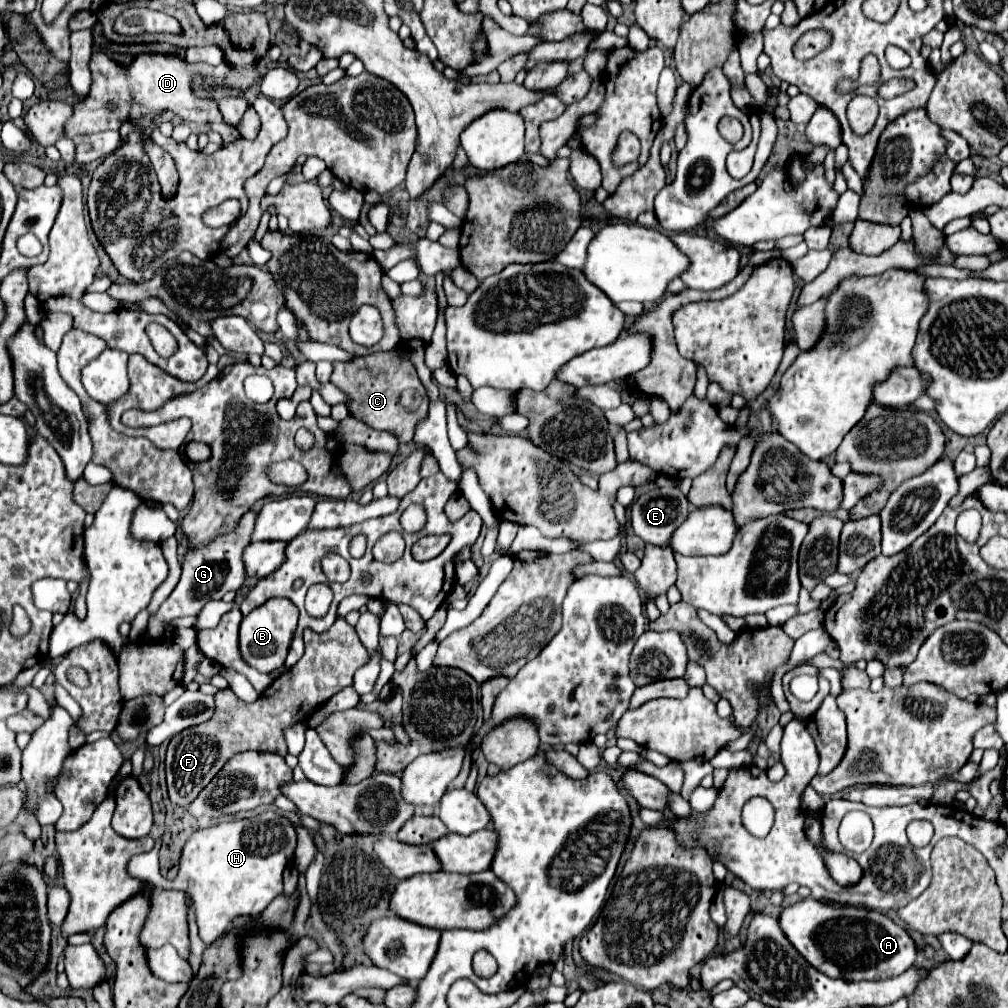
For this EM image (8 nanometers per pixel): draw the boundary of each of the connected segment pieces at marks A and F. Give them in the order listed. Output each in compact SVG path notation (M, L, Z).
M807 897L785 907L779 921L795 949L815 965L815 969L829 977L841 977L847 981L891 979L905 973L919 955L919 945L899 923L867 907L823 903Z
M337 619L327 631L315 633L305 629L303 635L305 653L303 657L281 677L277 677L261 695L261 701L243 703L231 689L215 695L217 711L211 721L189 727L177 733L167 747L167 789L171 803L187 807L203 787L221 771L221 767L241 751L269 751L275 755L287 755L285 727L293 727L303 721L303 715L313 715L333 693L351 685L353 673L367 661L369 653L361 645L355 629L345 621Z

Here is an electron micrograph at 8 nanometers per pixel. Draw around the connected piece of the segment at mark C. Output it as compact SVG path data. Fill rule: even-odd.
M397 347L387 353L373 353L369 357L355 357L347 363L333 363L333 375L331 383L337 385L341 391L349 395L349 411L353 417L363 421L365 425L377 430L386 430L393 433L399 443L410 442L414 435L415 425L427 417L427 399L423 397L423 403L417 411L407 411L399 405L399 395L405 389L423 391L421 381L417 377L415 365L409 361L409 351L403 347Z

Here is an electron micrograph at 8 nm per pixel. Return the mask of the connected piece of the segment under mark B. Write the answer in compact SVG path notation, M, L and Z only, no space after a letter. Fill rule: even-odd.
M269 599L265 605L257 607L253 613L243 617L239 627L239 651L247 665L261 673L271 673L285 663L287 649L291 643L293 629L297 625L297 609L289 599Z

